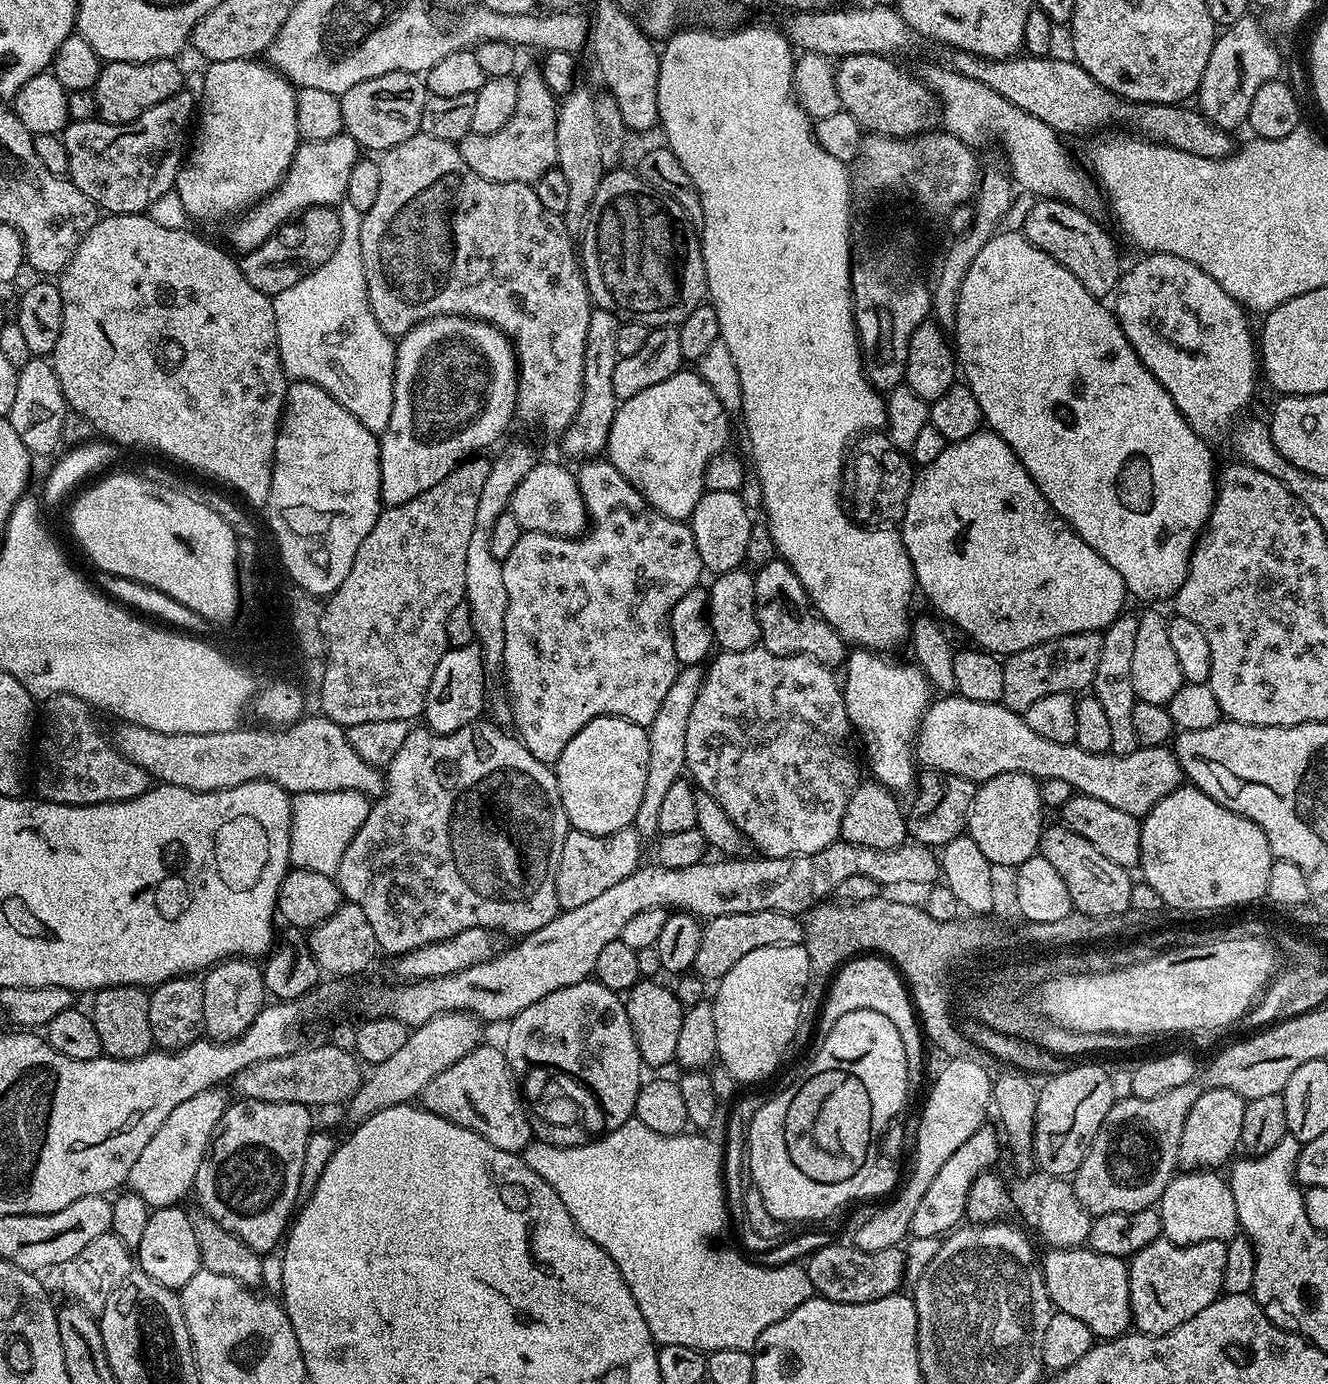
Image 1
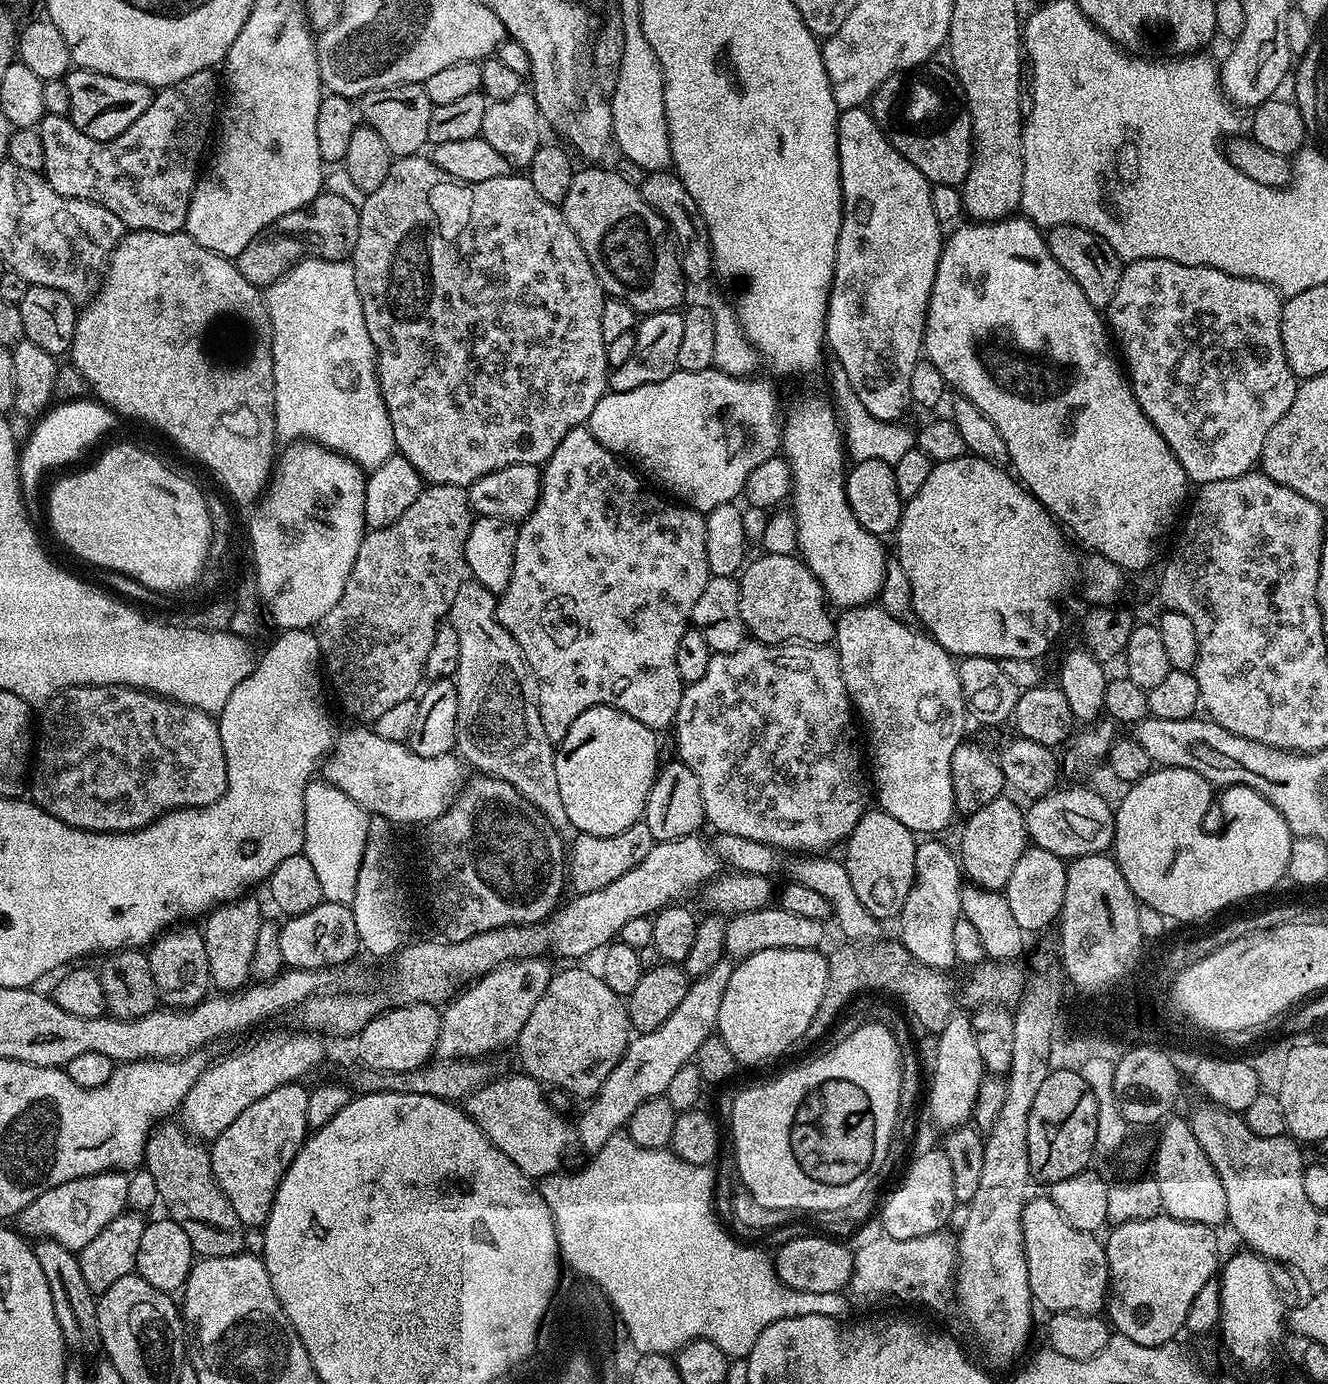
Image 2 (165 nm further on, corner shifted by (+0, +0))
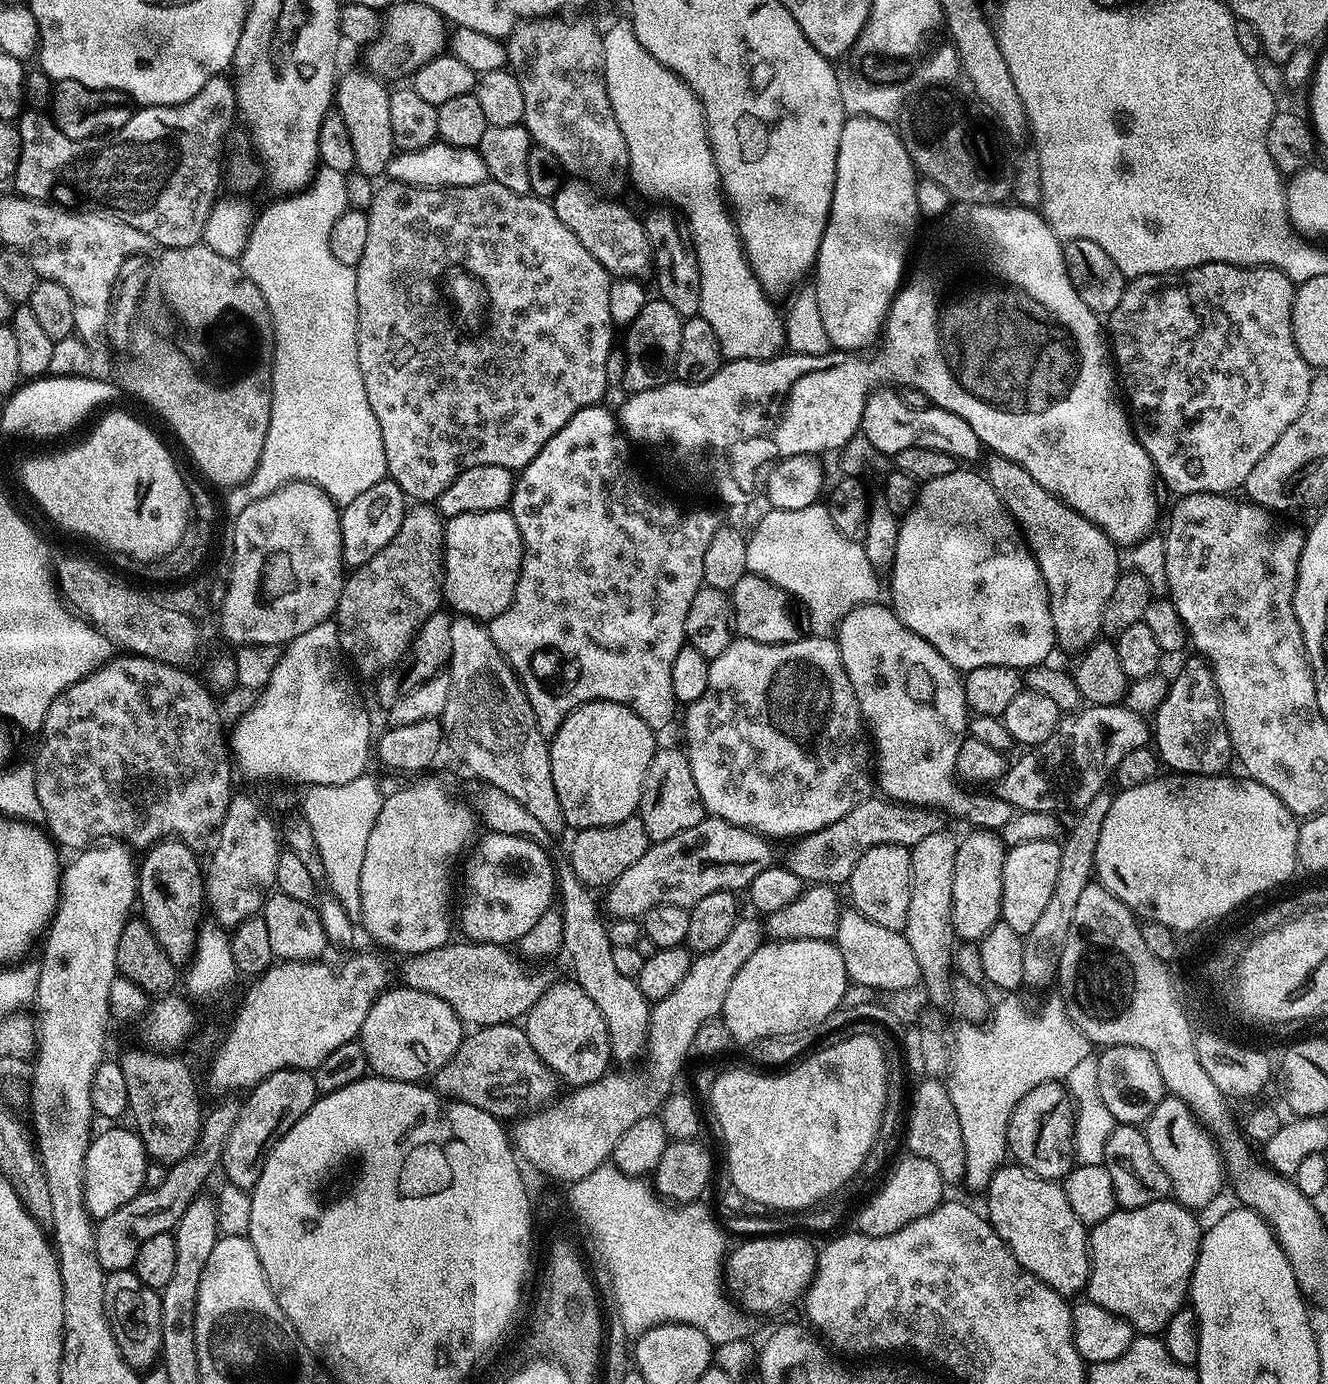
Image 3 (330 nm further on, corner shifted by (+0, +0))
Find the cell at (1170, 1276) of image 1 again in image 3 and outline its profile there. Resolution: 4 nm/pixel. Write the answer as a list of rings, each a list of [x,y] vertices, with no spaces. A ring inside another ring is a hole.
[[[1175,1199],[1150,1202],[1150,1206],[1120,1208],[1102,1222],[1091,1225],[1088,1247],[1092,1269],[1088,1275],[1086,1296],[1091,1303],[1120,1316],[1140,1334],[1160,1334],[1174,1318],[1179,1308],[1185,1307],[1190,1296],[1194,1266],[1200,1253],[1202,1224],[1196,1221],[1197,1213],[1183,1208]]]

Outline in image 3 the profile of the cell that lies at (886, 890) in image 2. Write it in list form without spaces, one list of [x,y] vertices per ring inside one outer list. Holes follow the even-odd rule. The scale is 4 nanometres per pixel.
[[[879,844],[858,858],[858,866],[854,866],[854,874],[848,880],[846,888],[847,891],[852,891],[851,907],[870,918],[870,922],[878,922],[878,926],[886,926],[886,930],[903,932],[906,914],[910,914],[911,885],[911,851],[893,844]]]

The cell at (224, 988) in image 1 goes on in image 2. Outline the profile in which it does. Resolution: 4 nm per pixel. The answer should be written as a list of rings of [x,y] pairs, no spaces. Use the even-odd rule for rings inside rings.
[[[241,898],[219,905],[207,913],[203,921],[202,935],[206,942],[206,958],[213,989],[239,990],[249,983],[252,974],[250,962],[254,962],[254,938],[258,938],[262,915],[259,902],[248,899]]]

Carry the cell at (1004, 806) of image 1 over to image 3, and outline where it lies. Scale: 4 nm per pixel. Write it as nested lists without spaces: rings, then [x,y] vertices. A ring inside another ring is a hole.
[[[972,830],[956,845],[954,858],[954,894],[952,895],[952,927],[964,942],[978,942],[996,924],[1001,923],[1002,866],[1006,845],[992,830]]]

